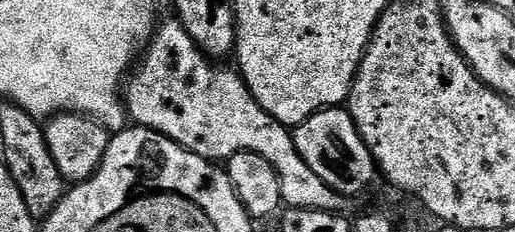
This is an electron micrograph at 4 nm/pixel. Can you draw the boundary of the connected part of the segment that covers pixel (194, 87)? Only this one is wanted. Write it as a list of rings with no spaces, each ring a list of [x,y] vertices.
[[[179,21],[163,22],[154,29],[147,43],[145,59],[132,67],[124,83],[126,115],[136,125],[167,136],[184,150],[214,164],[224,163],[239,152],[263,156],[277,173],[281,200],[286,207],[311,208],[332,214],[348,211],[350,199],[323,184],[323,180],[307,168],[295,148],[290,127],[275,120],[257,103],[240,73],[219,66],[223,64],[206,55]]]

